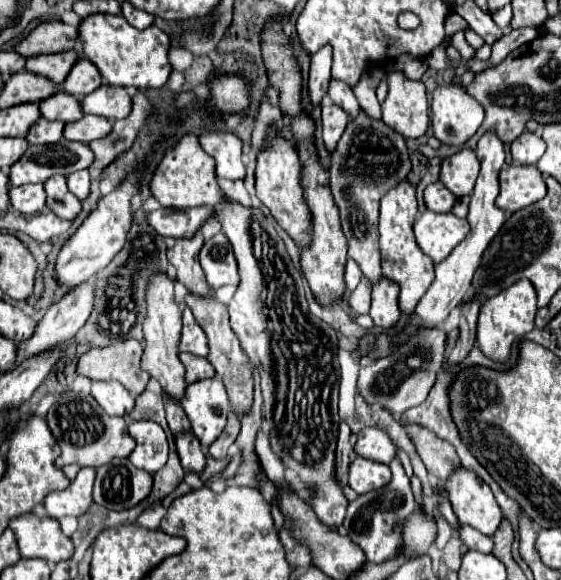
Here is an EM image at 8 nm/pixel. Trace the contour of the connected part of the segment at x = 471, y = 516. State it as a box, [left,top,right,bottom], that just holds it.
[446,469,502,535]

